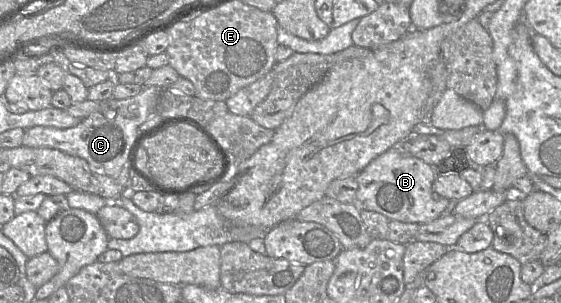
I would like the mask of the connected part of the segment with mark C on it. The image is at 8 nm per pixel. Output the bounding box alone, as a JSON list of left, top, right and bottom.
[23,86,161,179]

